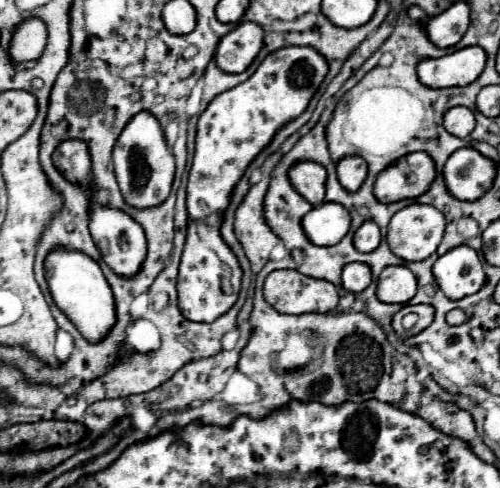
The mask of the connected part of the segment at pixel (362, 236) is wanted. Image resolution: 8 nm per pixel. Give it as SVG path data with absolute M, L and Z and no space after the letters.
M365 221L365 223L357 229L353 243L355 243L355 247L357 247L359 251L363 251L363 253L369 253L369 251L377 249L379 243L381 243L381 233L379 233L377 223L375 223L375 221Z

